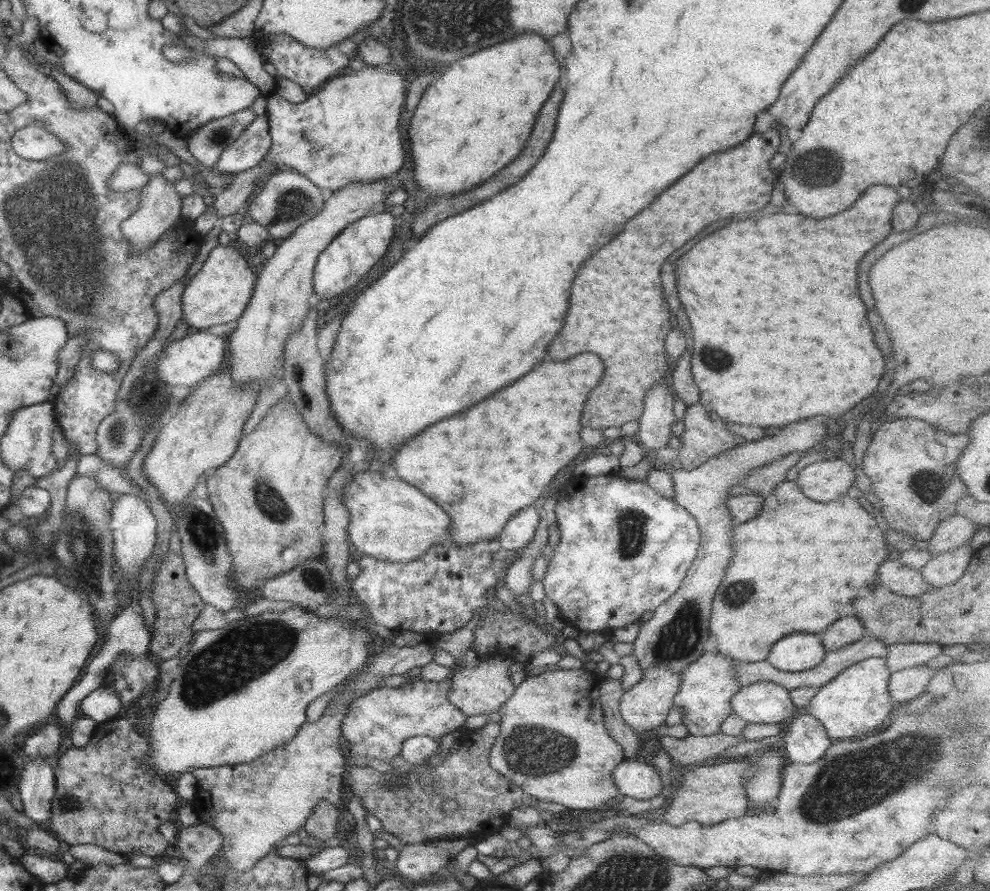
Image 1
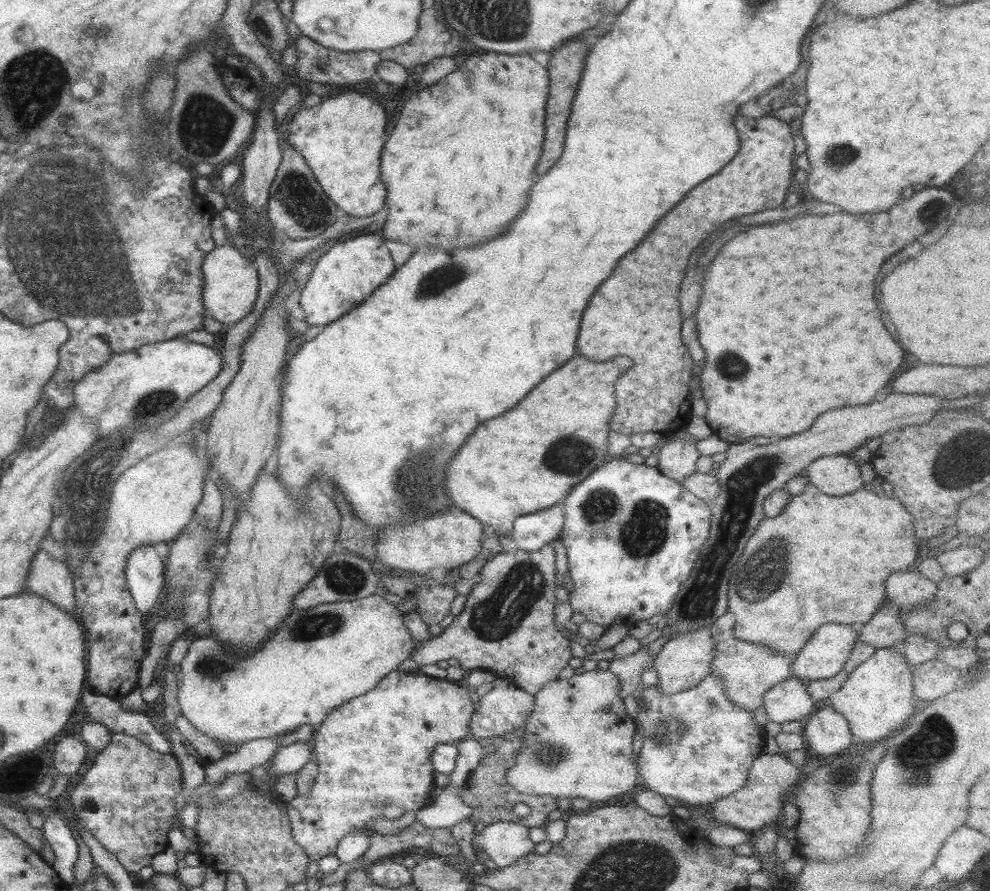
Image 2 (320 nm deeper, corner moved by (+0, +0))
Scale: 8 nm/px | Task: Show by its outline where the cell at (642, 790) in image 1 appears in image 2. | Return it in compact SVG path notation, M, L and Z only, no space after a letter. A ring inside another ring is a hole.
M710 674L695 687L669 695L663 695L658 685L652 685L642 690L642 698L646 707L640 707L634 721L644 741L635 766L648 789L686 804L708 807L747 783L754 759L762 754L760 741L767 735L764 728L755 723L753 711L747 711L728 700L719 676Z

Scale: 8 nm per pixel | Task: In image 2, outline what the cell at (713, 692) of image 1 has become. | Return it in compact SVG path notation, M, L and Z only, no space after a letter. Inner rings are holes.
M732 637L715 643L711 674L719 676L723 680L728 700L747 711L753 711L763 706L764 694L775 684L792 676L791 664L795 657L787 657L774 652L766 645L754 644Z

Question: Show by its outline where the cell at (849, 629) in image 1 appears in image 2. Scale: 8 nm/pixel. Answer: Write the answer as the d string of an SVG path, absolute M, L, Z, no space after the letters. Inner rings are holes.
M885 604L881 606L871 618L868 624L864 624L858 627L858 642L865 644L868 650L874 650L879 648L897 647L902 646L908 635L907 630L901 621L901 610L893 605Z

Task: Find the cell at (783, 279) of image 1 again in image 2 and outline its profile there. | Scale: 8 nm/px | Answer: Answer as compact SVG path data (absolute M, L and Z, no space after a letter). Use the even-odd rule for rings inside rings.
M926 188L920 192L908 192L904 200L899 200L892 208L886 212L864 212L864 216L848 214L842 210L838 214L824 214L824 216L804 216L804 218L792 218L788 222L778 222L770 226L756 226L750 228L742 234L736 234L728 244L724 244L718 252L718 256L712 260L708 266L706 278L702 280L704 294L700 298L700 308L698 308L698 332L700 332L700 344L706 350L706 362L704 370L700 372L700 388L702 390L702 400L706 403L706 422L713 430L713 434L731 445L742 444L752 436L767 436L771 439L786 438L800 432L806 432L814 420L832 408L844 408L844 406L858 406L858 404L868 404L874 400L876 392L884 388L892 374L900 368L902 360L902 348L892 340L888 330L884 328L880 320L880 312L874 300L874 280L880 272L880 266L884 264L886 258L914 242L920 234L928 232L942 220L946 220L950 208L960 202L955 195L946 190L938 188Z

